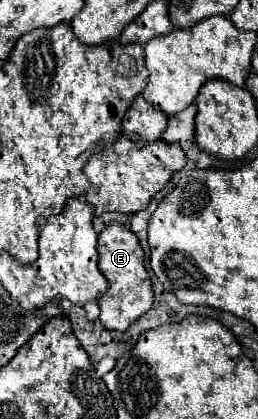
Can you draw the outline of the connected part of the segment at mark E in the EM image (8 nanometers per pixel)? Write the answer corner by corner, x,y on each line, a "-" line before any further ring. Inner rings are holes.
113,222
99,234
97,252
99,270
109,282
109,290
103,294
103,298
99,298
99,320
107,330
125,332
137,318
141,318
153,306
151,278
143,266
143,250
139,246
139,238
127,226

